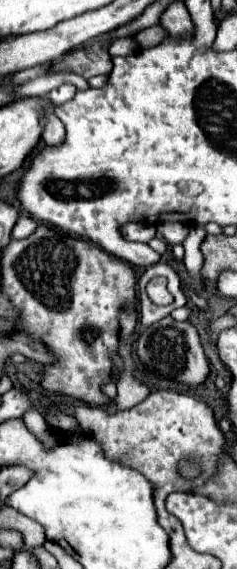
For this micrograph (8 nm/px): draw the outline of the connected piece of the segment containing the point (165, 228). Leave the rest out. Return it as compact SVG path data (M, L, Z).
M162 222L156 226L156 230L164 236L164 240L170 246L182 244L184 238L188 236L188 224L180 224L180 222Z

